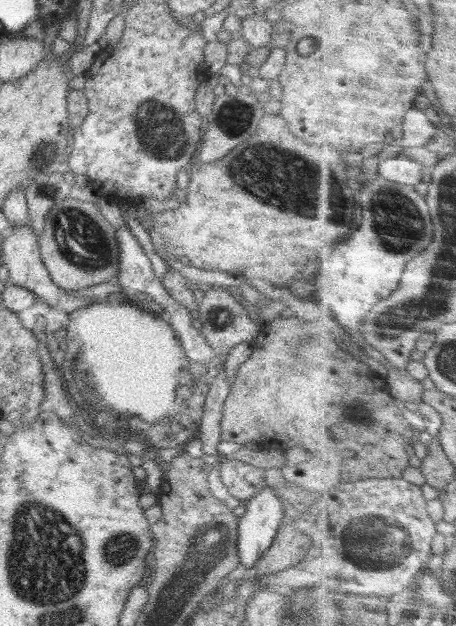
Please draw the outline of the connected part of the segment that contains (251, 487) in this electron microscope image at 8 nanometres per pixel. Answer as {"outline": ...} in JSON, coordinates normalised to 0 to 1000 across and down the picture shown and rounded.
{"outline":[[[491,732],[478,741],[482,765],[502,789],[529,802],[555,796],[583,776],[579,751],[515,732]]]}

